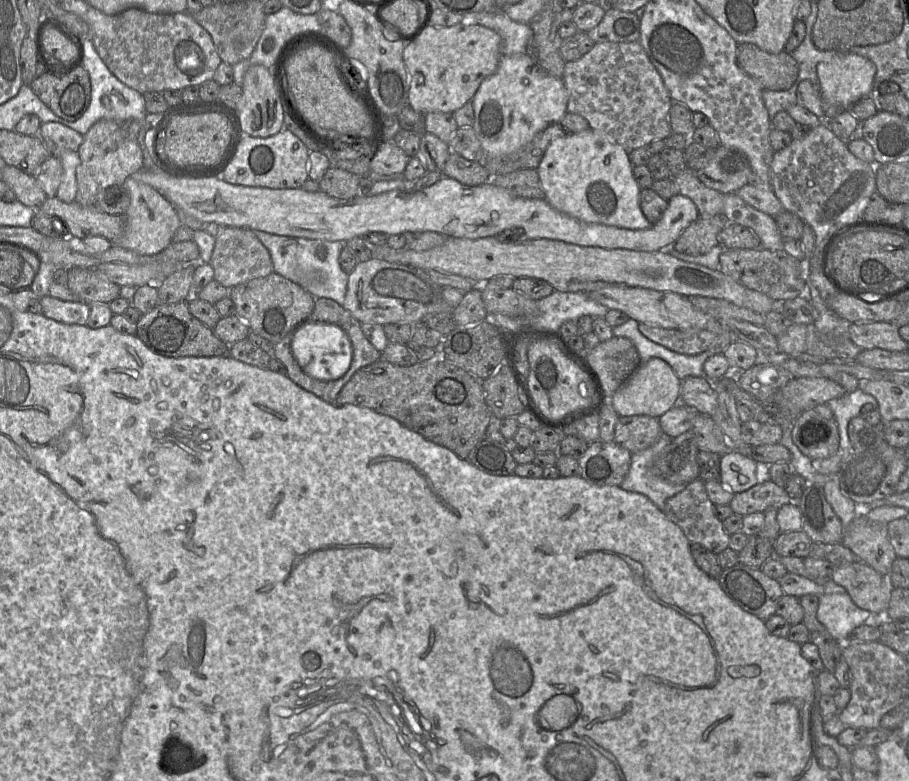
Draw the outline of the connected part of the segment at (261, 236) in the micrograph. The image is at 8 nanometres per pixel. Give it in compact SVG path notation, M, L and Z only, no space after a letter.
M259 230L254 234L268 249L275 273L299 284L316 299L332 299L343 306L349 274L341 268L339 257L346 242L280 236Z

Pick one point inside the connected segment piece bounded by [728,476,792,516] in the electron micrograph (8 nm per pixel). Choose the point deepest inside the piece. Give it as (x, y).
(765, 494)

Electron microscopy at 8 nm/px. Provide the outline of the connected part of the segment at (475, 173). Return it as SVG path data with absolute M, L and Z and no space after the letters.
M457 153L449 155L442 175L470 186L480 185L491 180L488 170L482 163L467 160Z

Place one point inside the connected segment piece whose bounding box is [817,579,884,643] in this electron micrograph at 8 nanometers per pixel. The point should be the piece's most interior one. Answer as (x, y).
(836, 611)

